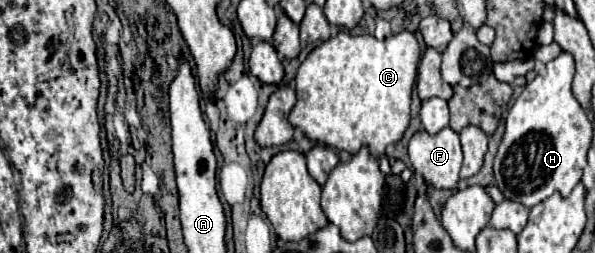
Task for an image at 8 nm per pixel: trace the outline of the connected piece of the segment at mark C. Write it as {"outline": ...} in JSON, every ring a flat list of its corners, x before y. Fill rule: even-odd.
{"outline":[[341,30,335,38,329,38,315,46,299,66,295,78,297,102,289,114,289,122,301,128,305,136,315,144,345,150,349,154,359,152,361,146,367,146,373,156,381,156,389,144,395,144,403,138,403,132,409,126,411,92,417,76,419,58,421,50,417,38,407,30,385,40,377,40,371,34,349,36]]}

